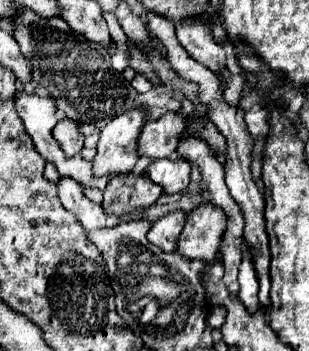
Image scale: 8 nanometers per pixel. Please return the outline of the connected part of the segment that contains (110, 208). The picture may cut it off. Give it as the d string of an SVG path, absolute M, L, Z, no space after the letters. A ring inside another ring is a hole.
M128 172L128 176L114 176L108 182L102 208L108 214L122 216L152 206L162 192L164 190L158 184L152 184L148 176Z

